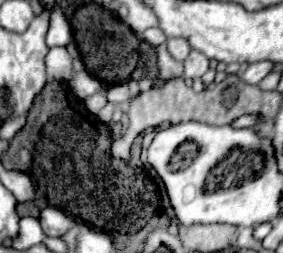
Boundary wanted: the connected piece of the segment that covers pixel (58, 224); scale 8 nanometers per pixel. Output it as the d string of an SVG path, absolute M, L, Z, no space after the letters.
M46 207L40 213L40 225L48 237L62 237L64 233L68 233L72 229L70 217L56 207Z

